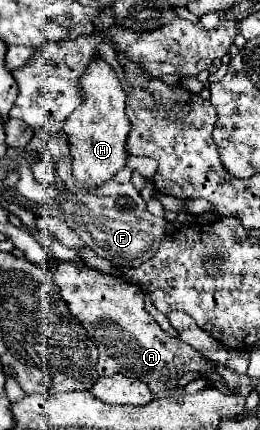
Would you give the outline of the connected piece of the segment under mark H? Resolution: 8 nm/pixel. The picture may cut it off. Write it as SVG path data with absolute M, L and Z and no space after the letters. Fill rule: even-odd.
M95 59L87 73L81 77L83 103L75 109L63 131L69 135L69 149L73 155L73 177L85 187L99 187L115 177L127 165L127 135L129 135L129 119L125 115L125 93L119 87L115 71L103 61Z

